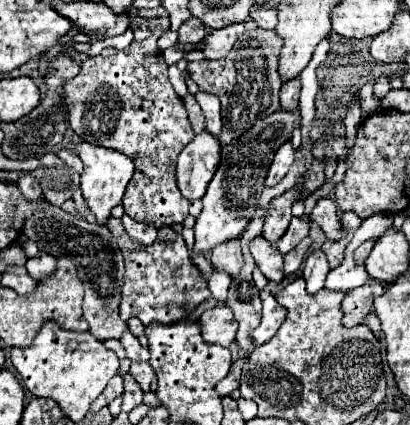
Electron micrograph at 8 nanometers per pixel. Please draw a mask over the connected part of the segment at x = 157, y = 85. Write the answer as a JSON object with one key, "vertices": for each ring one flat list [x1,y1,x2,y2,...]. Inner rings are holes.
{"vertices":[[130,16,130,27,134,39,127,49,103,49,101,55,81,63,79,75,65,83,69,125,85,141,115,149,135,163,135,175,127,185,123,209,129,217,153,221,161,229,165,225,179,225,189,215,189,201,179,195,175,183,175,159,195,133,183,101,169,83,169,65,157,47,157,39,170,29,169,18]]}

